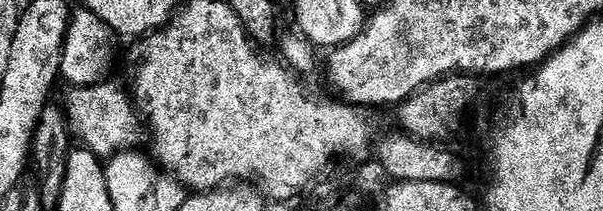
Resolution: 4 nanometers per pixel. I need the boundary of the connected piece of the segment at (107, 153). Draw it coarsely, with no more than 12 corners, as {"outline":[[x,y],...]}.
{"outline":[[114,82],[63,100],[80,147],[112,158],[138,147],[143,120]]}

